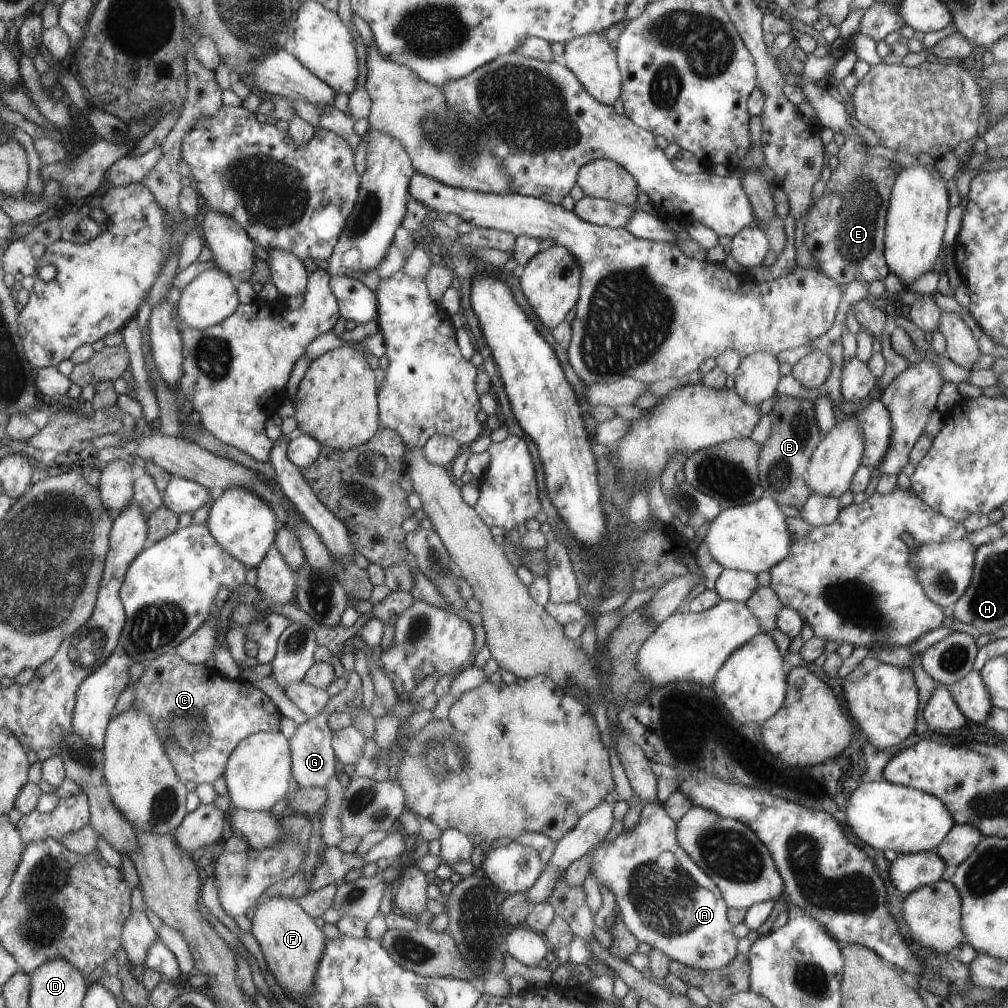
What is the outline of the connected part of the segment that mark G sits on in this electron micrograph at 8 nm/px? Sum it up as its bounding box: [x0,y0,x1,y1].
[290,715,340,788]

